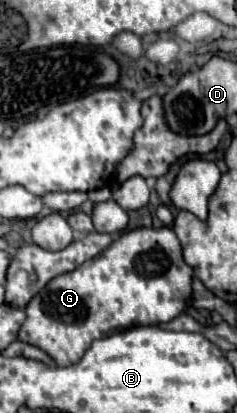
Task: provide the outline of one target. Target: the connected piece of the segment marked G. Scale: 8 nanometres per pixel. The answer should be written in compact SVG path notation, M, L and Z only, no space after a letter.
M137 228L123 232L109 248L107 254L99 254L77 270L53 278L45 290L41 290L25 308L27 320L19 330L19 340L47 352L57 366L69 366L81 360L89 344L103 338L117 326L149 326L163 324L179 316L191 300L191 276L193 270L185 264L181 246L173 230L169 228Z

